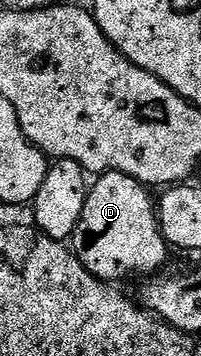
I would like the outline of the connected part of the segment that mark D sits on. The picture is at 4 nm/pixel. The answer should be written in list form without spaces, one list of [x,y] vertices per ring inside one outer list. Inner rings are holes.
[[[107,171],[99,174],[93,180],[92,186],[86,192],[84,213],[80,213],[80,221],[76,225],[72,236],[72,250],[74,255],[98,279],[118,281],[126,279],[129,275],[142,275],[150,277],[161,272],[166,263],[166,258],[172,254],[166,239],[162,236],[162,227],[158,223],[158,209],[155,196],[148,190],[145,183],[128,177],[119,171]]]

